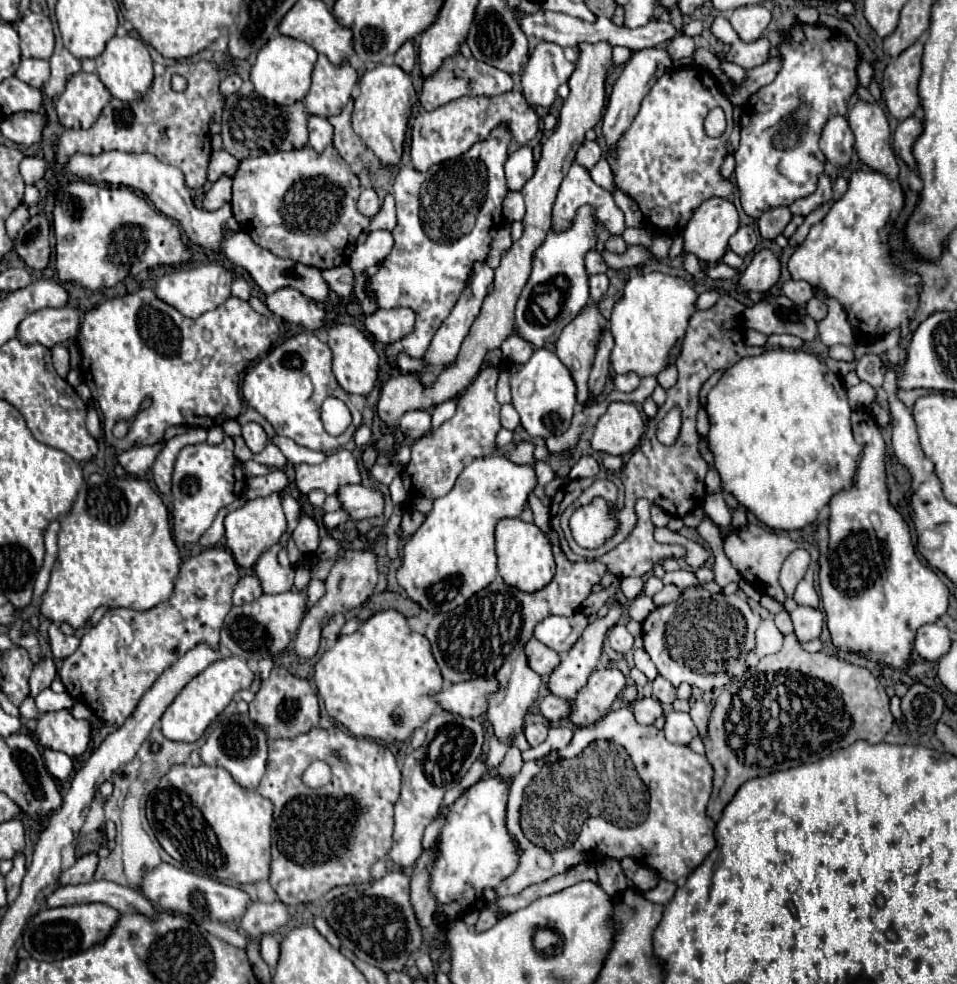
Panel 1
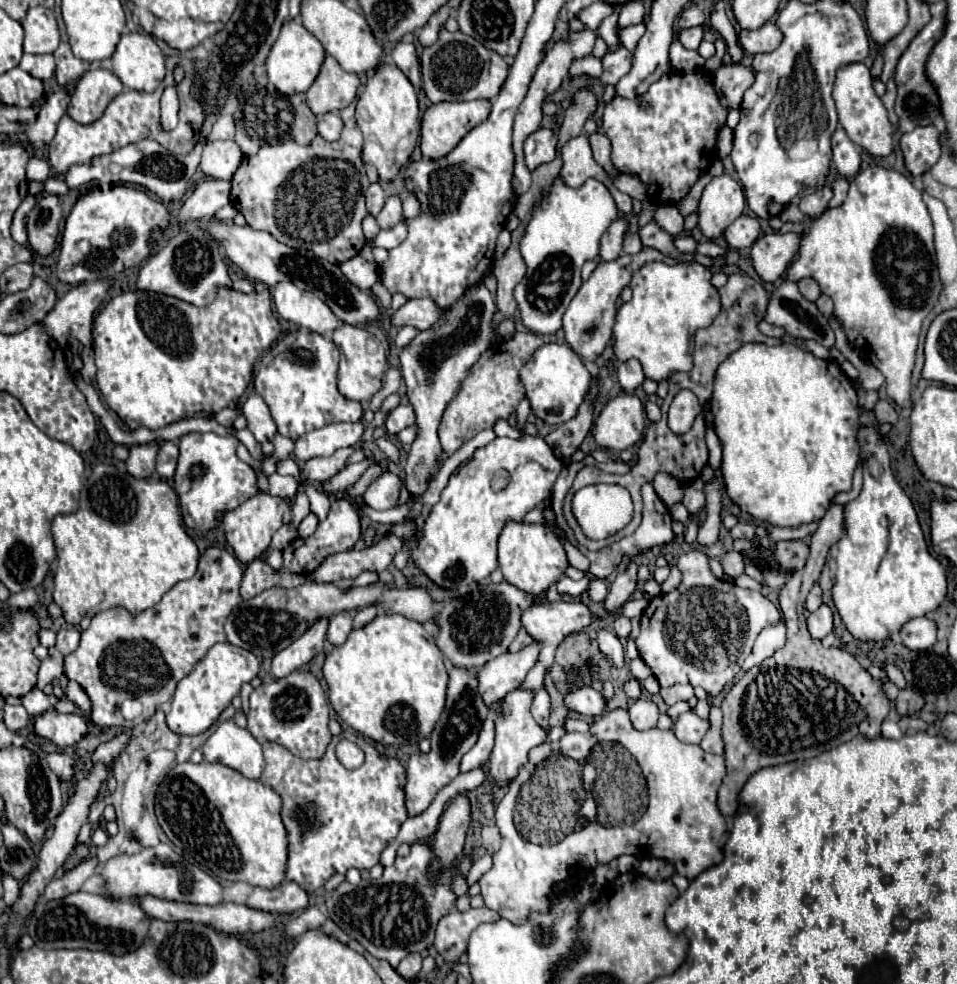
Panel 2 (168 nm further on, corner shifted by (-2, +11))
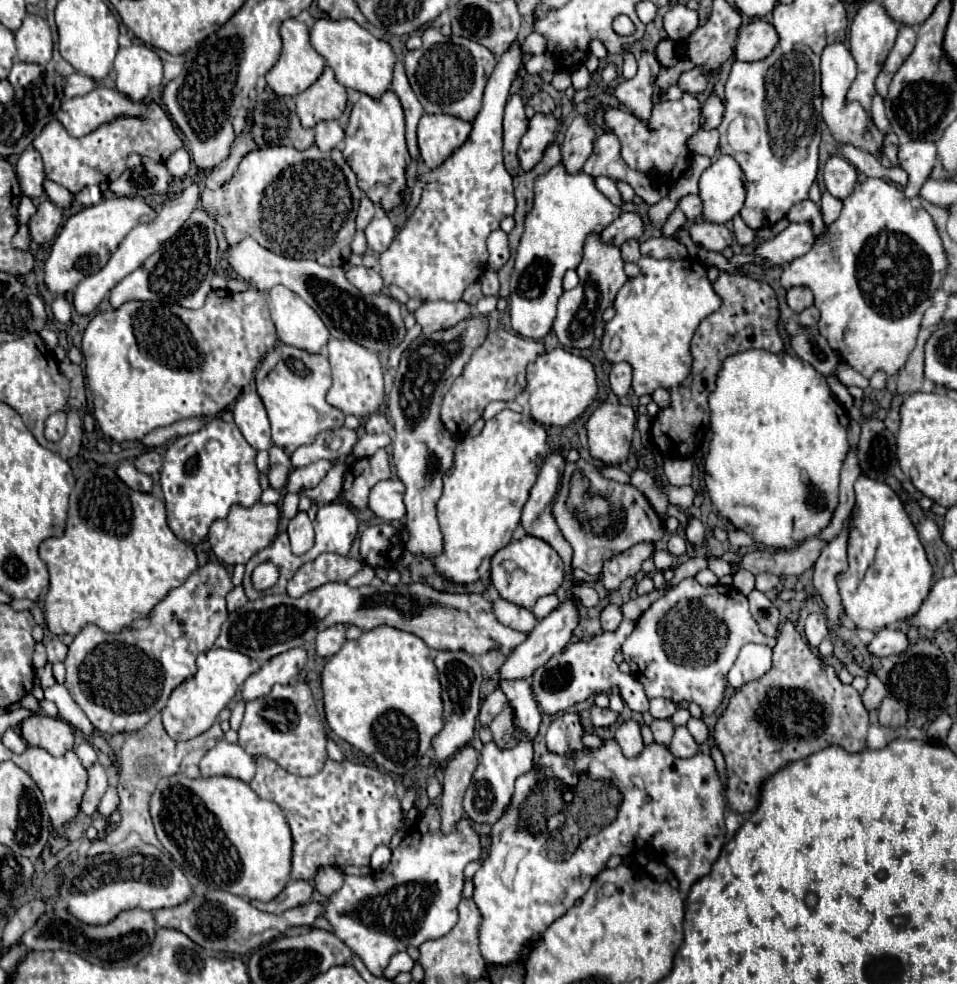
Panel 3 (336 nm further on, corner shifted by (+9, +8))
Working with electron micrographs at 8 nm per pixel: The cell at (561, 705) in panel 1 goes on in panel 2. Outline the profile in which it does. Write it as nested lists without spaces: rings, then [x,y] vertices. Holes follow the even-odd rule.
[[[573,688],[567,696],[565,696],[565,704],[583,716],[601,716],[607,710],[607,702],[603,698],[603,694],[599,694],[593,688]]]

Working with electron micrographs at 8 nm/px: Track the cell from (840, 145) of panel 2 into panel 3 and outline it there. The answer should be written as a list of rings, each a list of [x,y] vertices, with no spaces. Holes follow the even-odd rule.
[[[830,155],[824,167],[824,183],[828,193],[838,199],[844,199],[852,193],[856,185],[856,169],[844,157]]]

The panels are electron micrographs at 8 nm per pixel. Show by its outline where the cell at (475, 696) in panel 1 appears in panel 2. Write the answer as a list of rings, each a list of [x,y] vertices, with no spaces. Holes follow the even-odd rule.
[[[533,640],[517,654],[501,654],[499,658],[493,658],[483,668],[479,668],[479,694],[483,696],[485,704],[491,706],[493,702],[503,700],[505,694],[519,688],[527,672],[539,660],[539,652],[541,642]]]

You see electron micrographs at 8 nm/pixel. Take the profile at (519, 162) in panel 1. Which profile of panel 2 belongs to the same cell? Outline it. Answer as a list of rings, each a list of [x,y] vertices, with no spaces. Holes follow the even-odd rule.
[[[539,128],[525,140],[525,164],[529,170],[535,170],[539,164],[551,162],[555,158],[557,136],[549,128]]]

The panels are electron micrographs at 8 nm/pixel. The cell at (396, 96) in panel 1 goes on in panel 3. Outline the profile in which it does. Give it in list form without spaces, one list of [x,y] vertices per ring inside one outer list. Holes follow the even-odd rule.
[[[386,91],[380,99],[360,95],[360,101],[352,107],[350,121],[344,139],[344,159],[358,177],[358,187],[382,209],[394,209],[402,203],[402,191],[406,189],[406,157],[410,159],[404,139],[404,111],[394,91]]]

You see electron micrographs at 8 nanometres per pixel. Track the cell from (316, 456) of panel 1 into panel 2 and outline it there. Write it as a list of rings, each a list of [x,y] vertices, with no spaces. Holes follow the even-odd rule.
[[[363,422],[353,424],[329,424],[315,432],[303,434],[295,442],[295,458],[305,462],[315,456],[331,456],[339,448],[357,446],[363,436]]]

